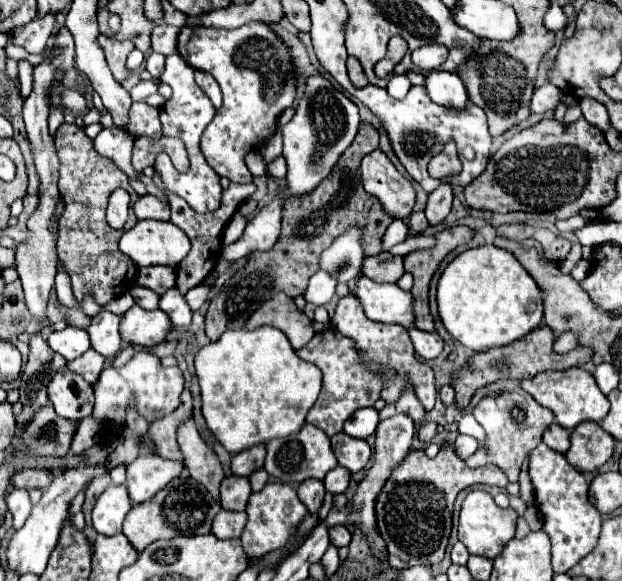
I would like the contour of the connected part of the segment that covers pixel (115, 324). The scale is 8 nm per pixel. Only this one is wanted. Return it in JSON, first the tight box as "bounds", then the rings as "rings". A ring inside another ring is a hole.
{"bounds":[87,310,121,358],"rings":[[[101,310],[91,324],[87,326],[87,334],[91,338],[91,348],[103,354],[105,358],[115,356],[121,350],[121,334],[119,334],[121,316],[109,310]]]}

